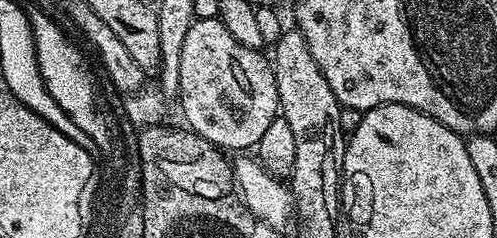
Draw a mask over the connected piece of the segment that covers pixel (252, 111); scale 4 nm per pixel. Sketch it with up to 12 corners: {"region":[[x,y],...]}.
{"region":[[195,20],[177,103],[189,131],[253,149],[279,119],[271,61]]}

